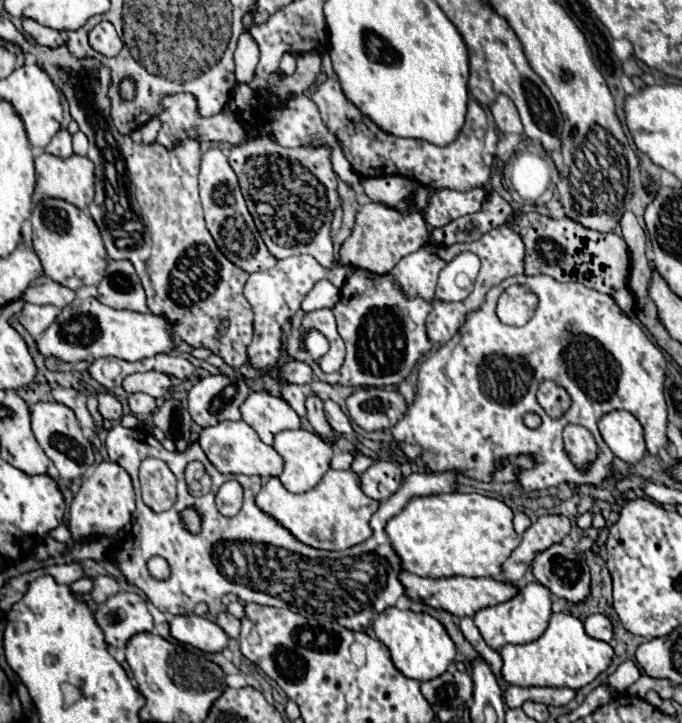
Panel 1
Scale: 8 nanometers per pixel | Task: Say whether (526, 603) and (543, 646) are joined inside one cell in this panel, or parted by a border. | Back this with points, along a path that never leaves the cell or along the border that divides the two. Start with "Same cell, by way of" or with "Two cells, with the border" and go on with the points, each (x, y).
Two cells, with the border (500, 652), (505, 644), (526, 644), (541, 637), (542, 633), (548, 628), (553, 613)

